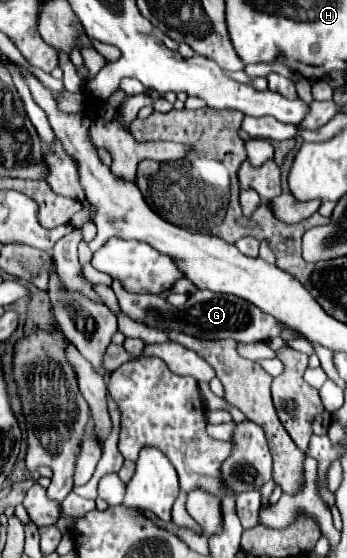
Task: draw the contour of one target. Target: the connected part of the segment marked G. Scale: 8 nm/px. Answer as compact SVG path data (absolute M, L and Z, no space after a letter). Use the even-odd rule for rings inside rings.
M118 279L112 281L112 289L116 291L120 309L134 317L134 321L142 321L154 329L176 329L190 333L200 339L238 339L244 343L256 343L266 341L270 337L280 335L280 325L274 317L262 313L256 305L250 305L248 301L242 301L234 295L218 295L212 291L196 291L188 297L188 301L182 305L182 309L174 309L166 303L162 297L150 297L150 295L134 295L122 289L122 283Z

